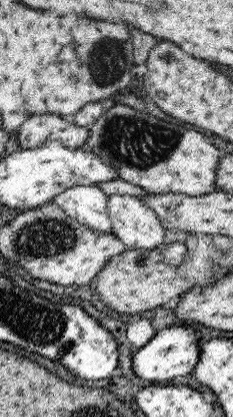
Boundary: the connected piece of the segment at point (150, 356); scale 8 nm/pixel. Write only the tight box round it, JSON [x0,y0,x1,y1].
[131,327,200,383]

